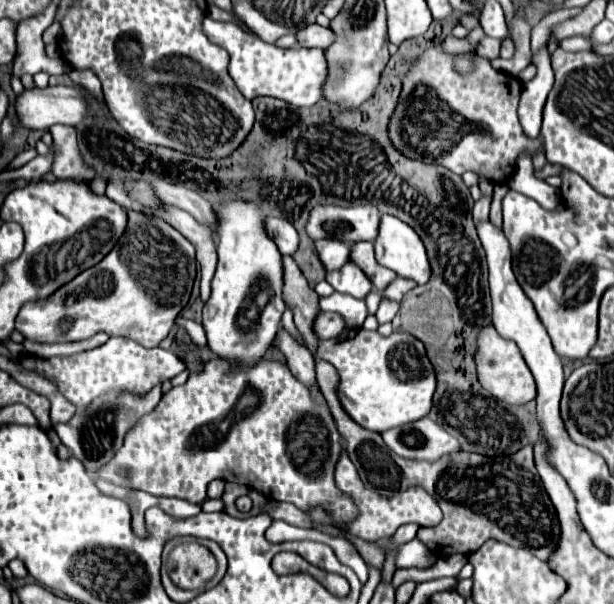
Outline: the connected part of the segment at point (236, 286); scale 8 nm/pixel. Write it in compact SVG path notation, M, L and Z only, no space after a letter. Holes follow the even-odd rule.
M225 200L213 204L217 218L217 272L211 282L211 298L203 308L203 328L207 332L209 348L221 358L233 358L233 362L257 362L273 342L281 314L285 310L283 302L283 258L265 230L265 212L253 200ZM259 280L267 282L273 294L265 306L257 306L251 294Z

